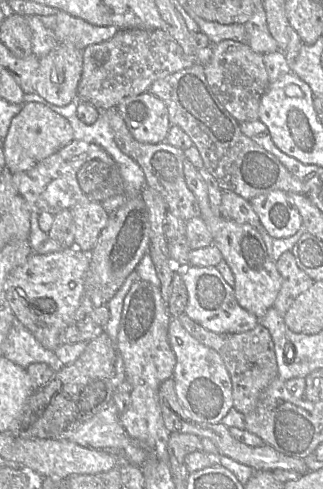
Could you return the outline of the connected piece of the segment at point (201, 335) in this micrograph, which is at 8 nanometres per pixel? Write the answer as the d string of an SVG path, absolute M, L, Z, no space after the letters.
M185 313L178 320L187 332L203 345L219 353L232 382L233 408L242 414L255 409L262 392L278 377L274 343L270 332L261 324L243 333L215 333L193 321Z

